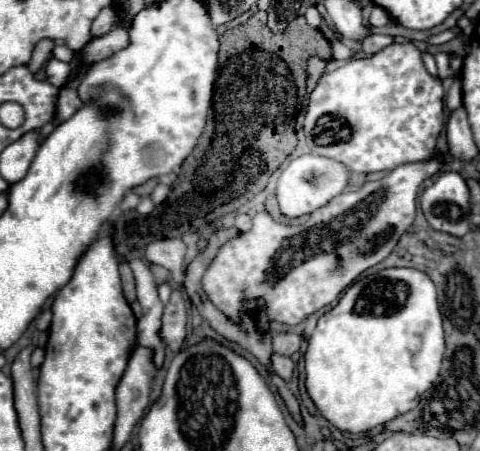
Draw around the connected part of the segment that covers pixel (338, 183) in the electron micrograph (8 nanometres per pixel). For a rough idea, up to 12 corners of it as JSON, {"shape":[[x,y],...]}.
{"shape":[[301,155],[281,173],[287,217],[327,205],[349,185],[347,167]]}

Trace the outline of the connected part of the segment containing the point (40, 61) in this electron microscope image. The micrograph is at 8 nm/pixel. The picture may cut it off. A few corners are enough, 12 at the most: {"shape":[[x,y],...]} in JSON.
{"shape":[[41,39],[29,61],[29,71],[37,73],[51,57],[53,41]]}

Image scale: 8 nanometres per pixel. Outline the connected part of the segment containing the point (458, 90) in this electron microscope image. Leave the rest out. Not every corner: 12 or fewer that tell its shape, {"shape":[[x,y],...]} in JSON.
{"shape":[[459,78],[447,94],[445,104],[451,111],[462,101],[462,83]]}

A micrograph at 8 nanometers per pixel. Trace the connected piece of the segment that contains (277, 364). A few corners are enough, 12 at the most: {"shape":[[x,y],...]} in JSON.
{"shape":[[273,355],[271,365],[277,375],[291,381],[295,363],[291,357]]}

